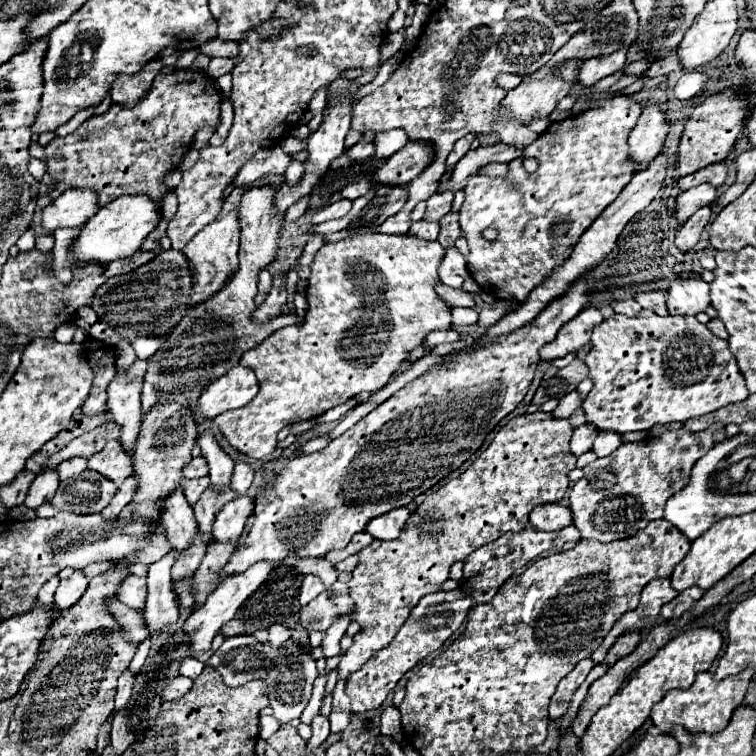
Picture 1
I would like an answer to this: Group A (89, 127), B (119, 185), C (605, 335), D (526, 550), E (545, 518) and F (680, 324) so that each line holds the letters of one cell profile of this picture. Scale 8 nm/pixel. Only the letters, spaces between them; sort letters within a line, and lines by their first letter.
A B
C F
D
E

